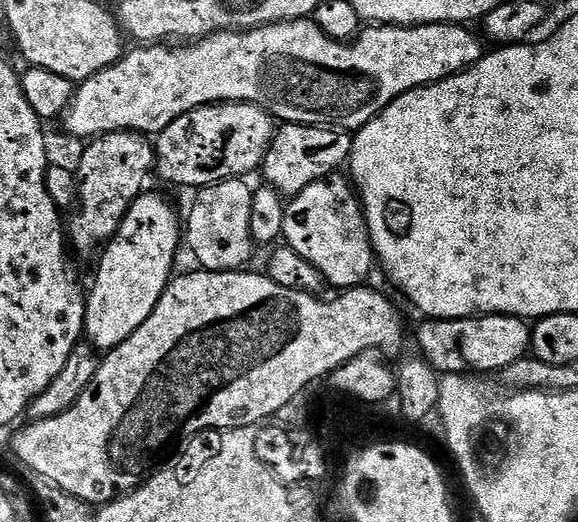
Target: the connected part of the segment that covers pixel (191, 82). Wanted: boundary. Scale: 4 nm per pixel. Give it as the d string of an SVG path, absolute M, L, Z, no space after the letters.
M298 19L296 21L277 21L274 25L261 25L257 29L212 33L206 37L196 38L184 47L177 47L181 49L165 49L169 47L161 43L149 43L144 47L133 47L137 49L131 50L130 53L128 50L120 61L108 65L103 71L99 71L93 77L80 82L76 86L72 103L69 104L69 108L63 114L63 122L65 121L65 129L71 136L85 137L84 139L101 137L105 133L114 133L124 129L129 129L132 133L158 135L185 112L195 111L196 108L203 108L205 105L217 105L221 102L245 102L265 109L281 123L323 125L346 131L356 131L364 127L371 118L378 117L397 97L402 97L403 94L409 93L412 89L422 89L425 85L432 85L434 81L442 81L445 77L453 77L464 69L470 69L477 64L485 56L487 49L486 46L481 46L482 38L476 32L473 34L469 29L472 28L461 23L442 23L439 25L379 25L373 23L362 28L361 32L351 41L336 41L327 36L312 19Z

